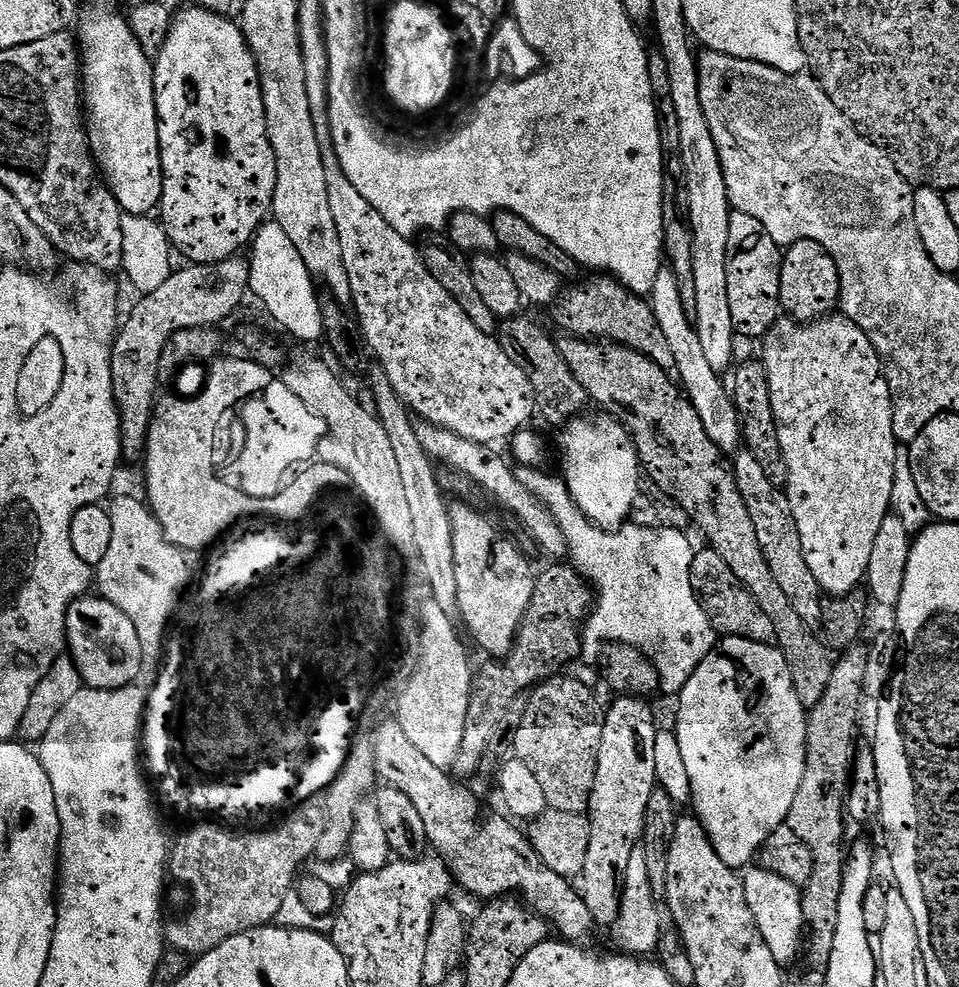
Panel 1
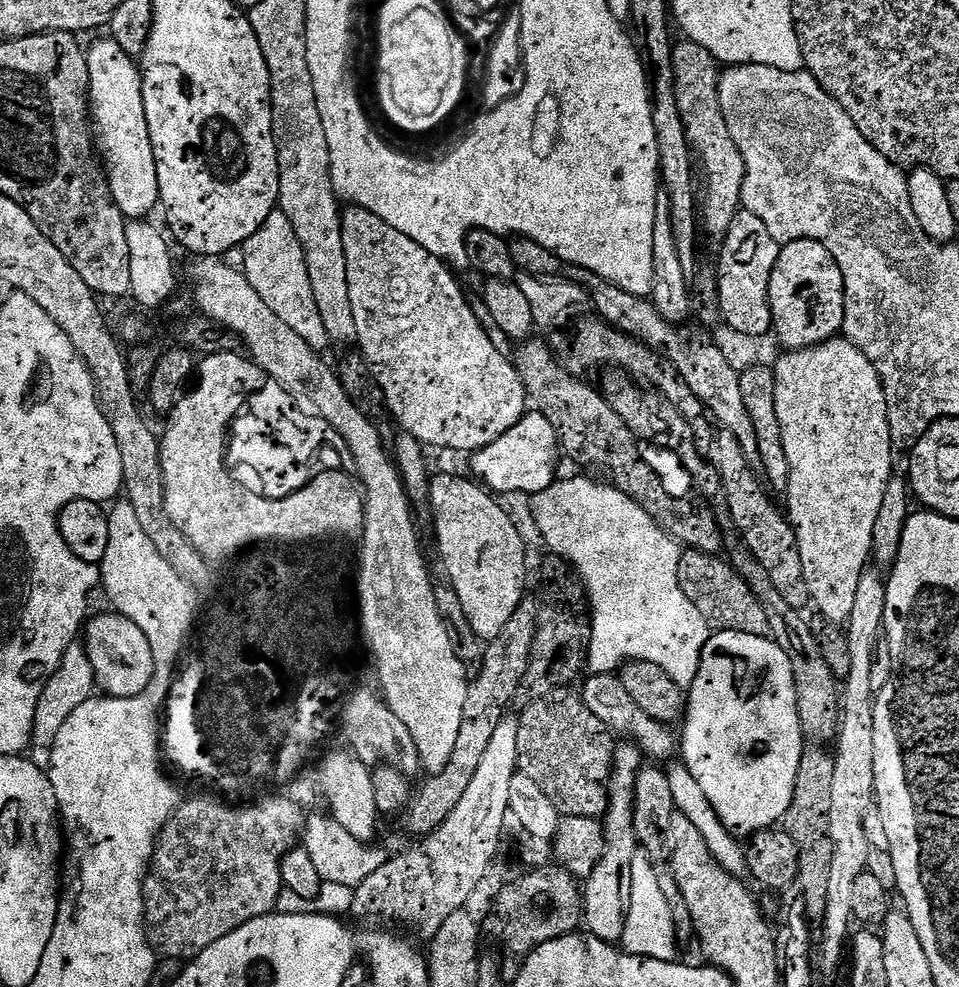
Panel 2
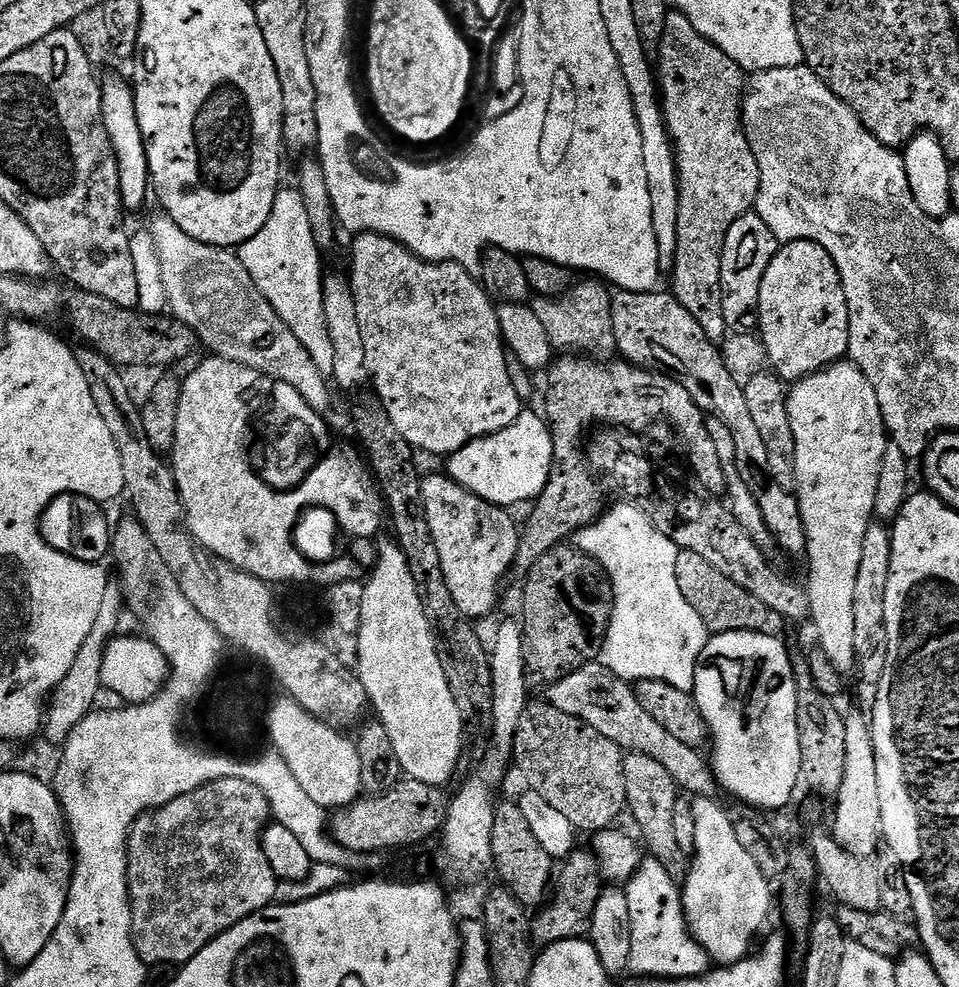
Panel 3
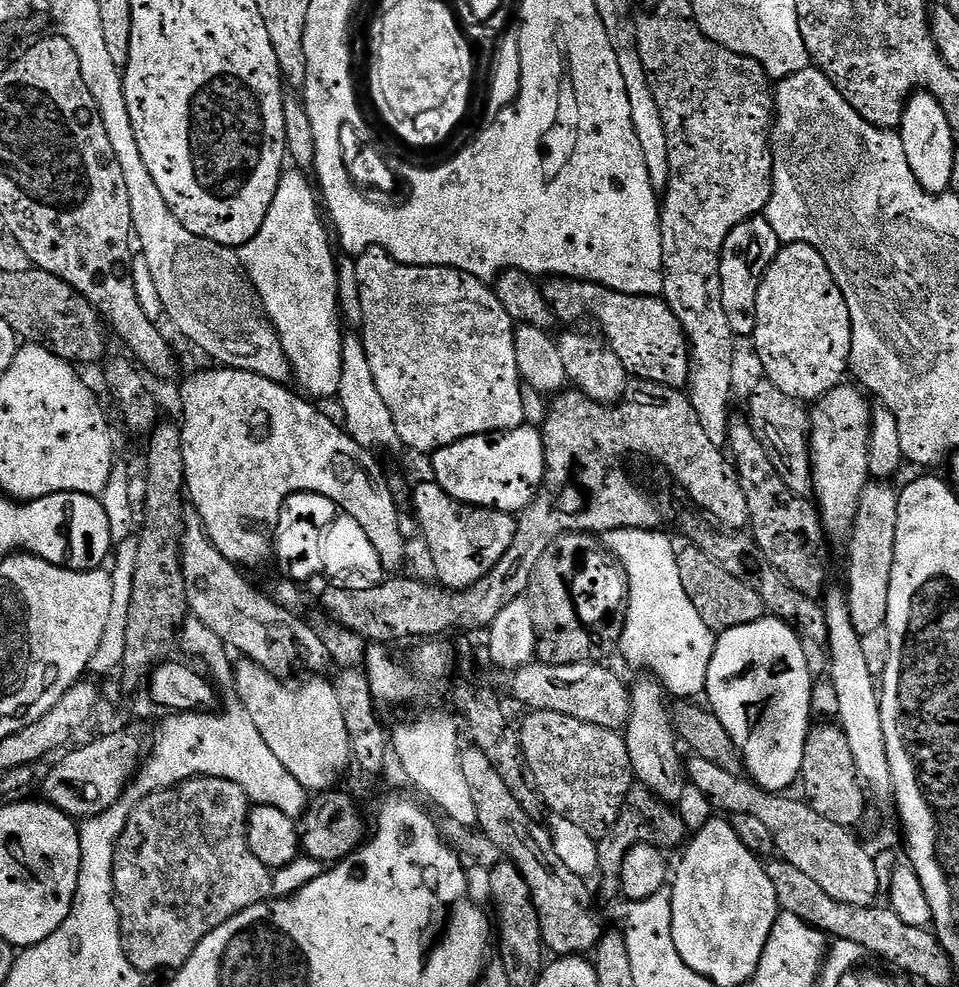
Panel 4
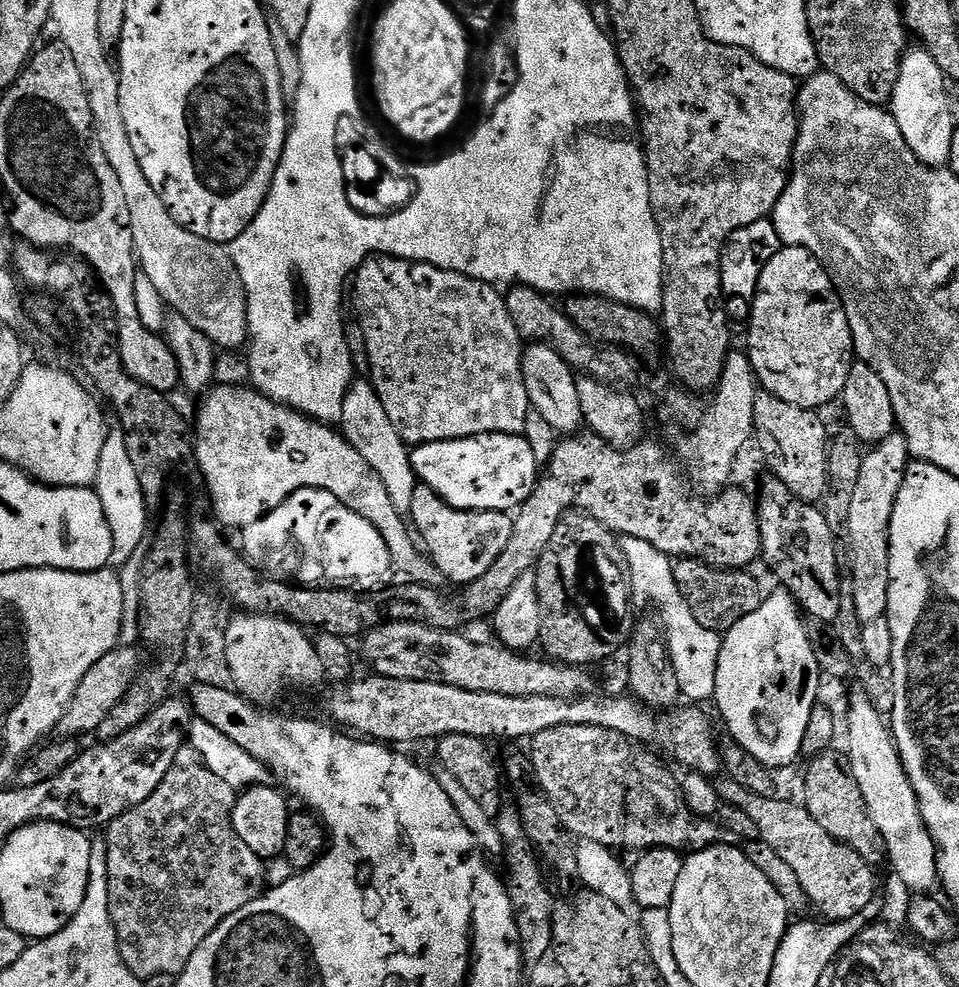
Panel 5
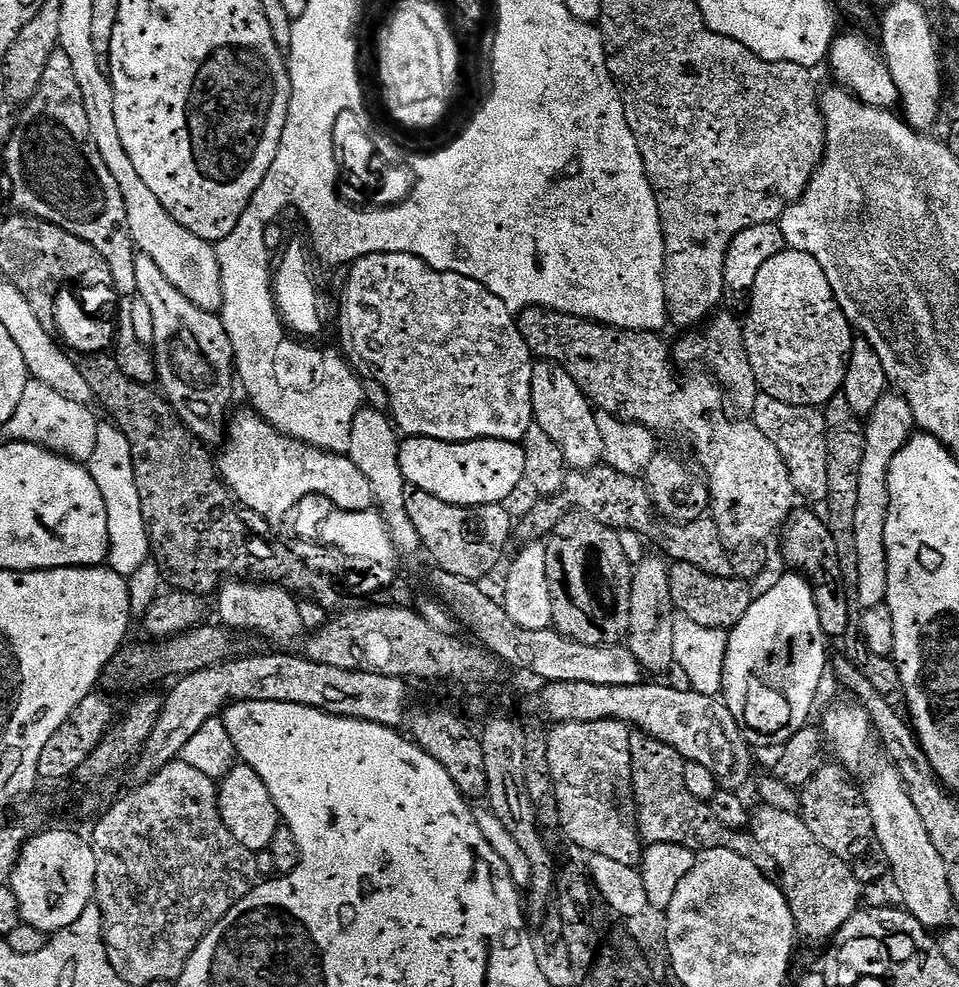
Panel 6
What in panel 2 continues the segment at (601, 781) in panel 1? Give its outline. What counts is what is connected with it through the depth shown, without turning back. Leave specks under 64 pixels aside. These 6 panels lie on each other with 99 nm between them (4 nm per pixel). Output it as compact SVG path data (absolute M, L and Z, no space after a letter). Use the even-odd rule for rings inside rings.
M631 742L617 743L612 759L612 777L608 779L608 811L602 817L604 853L582 884L583 927L587 935L607 944L619 945L622 930L626 930L626 914L630 910L630 862L634 862L634 854L638 851L634 830L636 779L645 760L638 745Z

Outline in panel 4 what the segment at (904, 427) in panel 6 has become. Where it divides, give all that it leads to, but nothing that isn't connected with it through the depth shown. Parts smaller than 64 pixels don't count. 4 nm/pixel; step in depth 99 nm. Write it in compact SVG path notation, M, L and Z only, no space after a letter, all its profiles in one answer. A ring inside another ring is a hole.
M870 482L858 504L858 514L848 544L850 618L861 633L878 630L888 623L890 570L894 570L894 534L898 530L898 492L888 482Z

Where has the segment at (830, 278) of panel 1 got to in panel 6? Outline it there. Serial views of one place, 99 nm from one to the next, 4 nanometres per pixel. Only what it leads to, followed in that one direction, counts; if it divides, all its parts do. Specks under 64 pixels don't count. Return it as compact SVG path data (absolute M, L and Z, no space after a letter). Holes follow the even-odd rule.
M795 250L779 252L774 254L774 258L770 258L770 262L766 262L766 266L762 266L762 270L758 270L758 278L752 287L750 299L752 299L752 305L748 308L748 320L746 316L743 321L744 337L746 338L746 354L750 354L750 366L754 366L754 378L758 382L761 393L770 398L778 398L778 402L790 402L790 406L820 408L830 403L836 395L842 392L844 386L846 366L850 362L854 343L854 329L848 323L842 306L838 306L838 302L834 298L834 290L830 286L830 278L826 278L826 270L822 270L822 266L818 266L818 262L805 252Z

